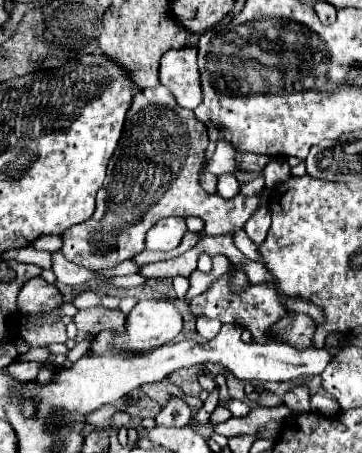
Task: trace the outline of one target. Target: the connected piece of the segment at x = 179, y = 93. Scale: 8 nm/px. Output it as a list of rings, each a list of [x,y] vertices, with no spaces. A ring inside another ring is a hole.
[[[197,47],[165,53],[161,59],[159,81],[173,93],[179,107],[193,111],[201,105],[203,93],[197,67]]]

